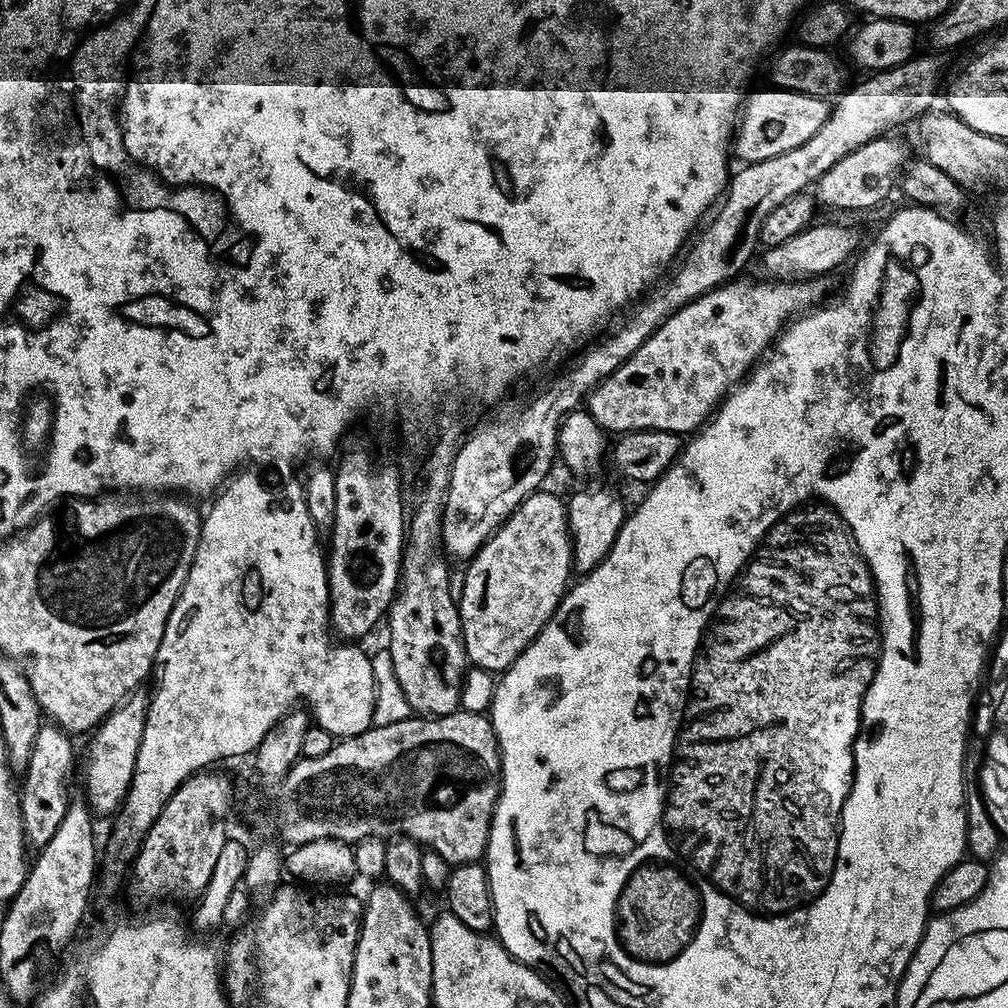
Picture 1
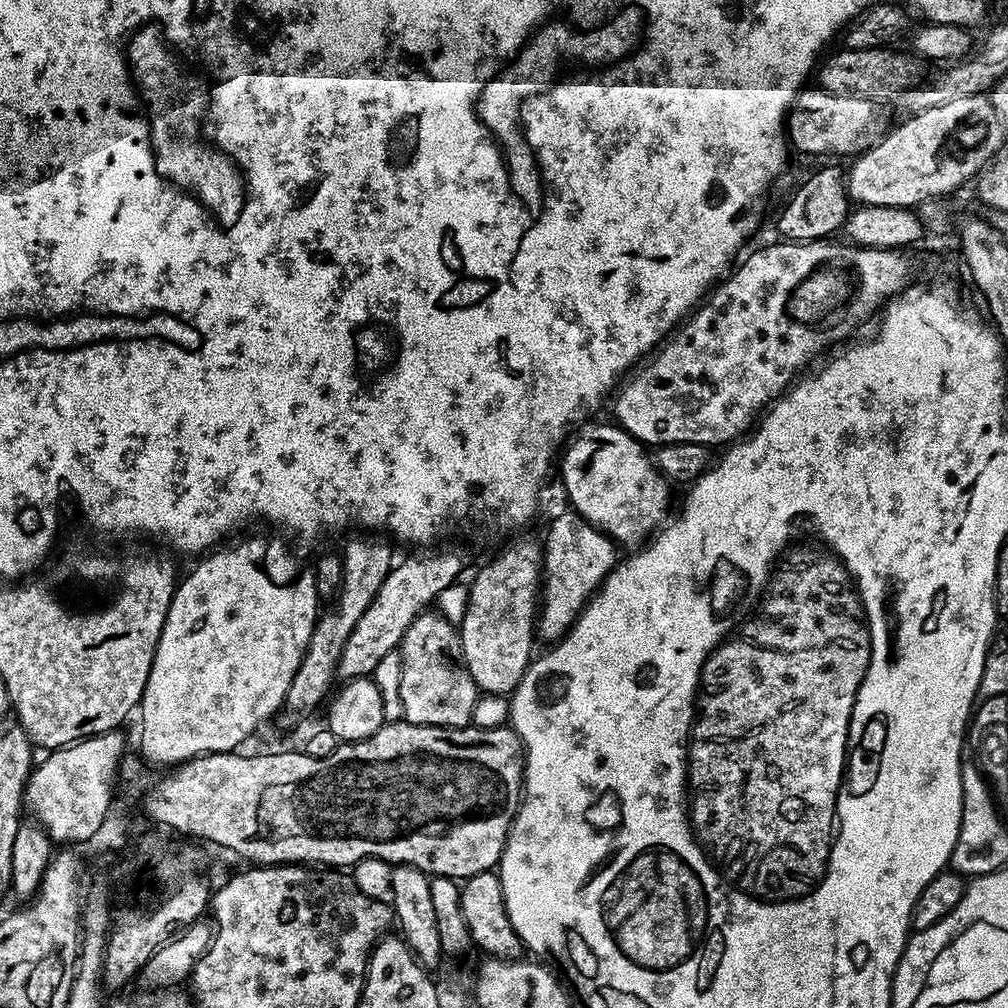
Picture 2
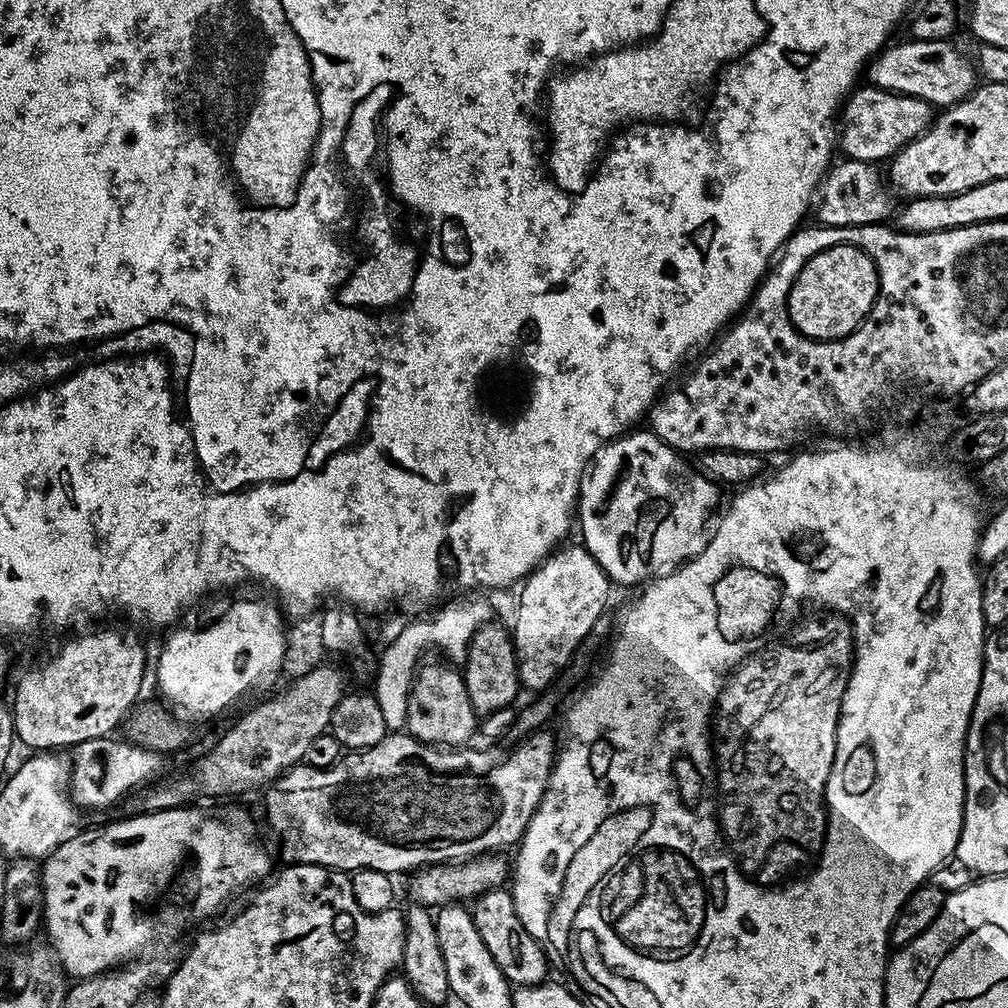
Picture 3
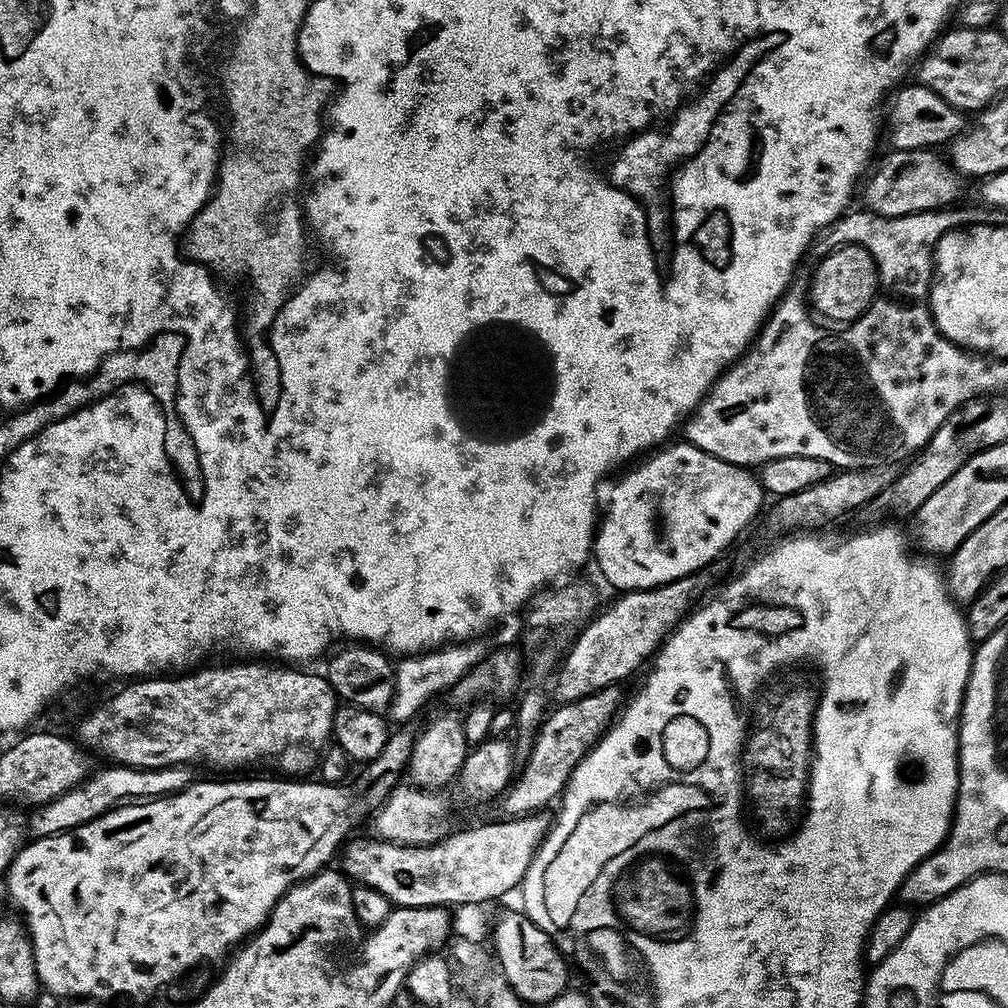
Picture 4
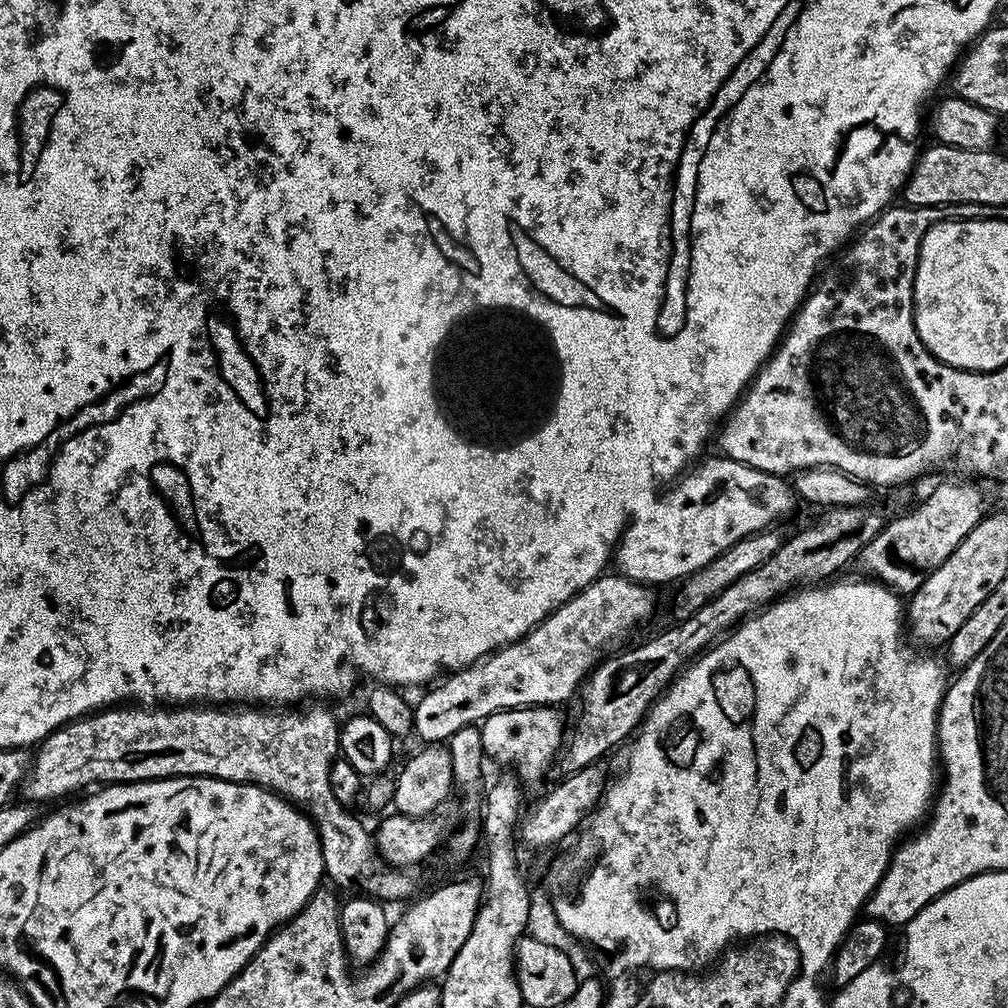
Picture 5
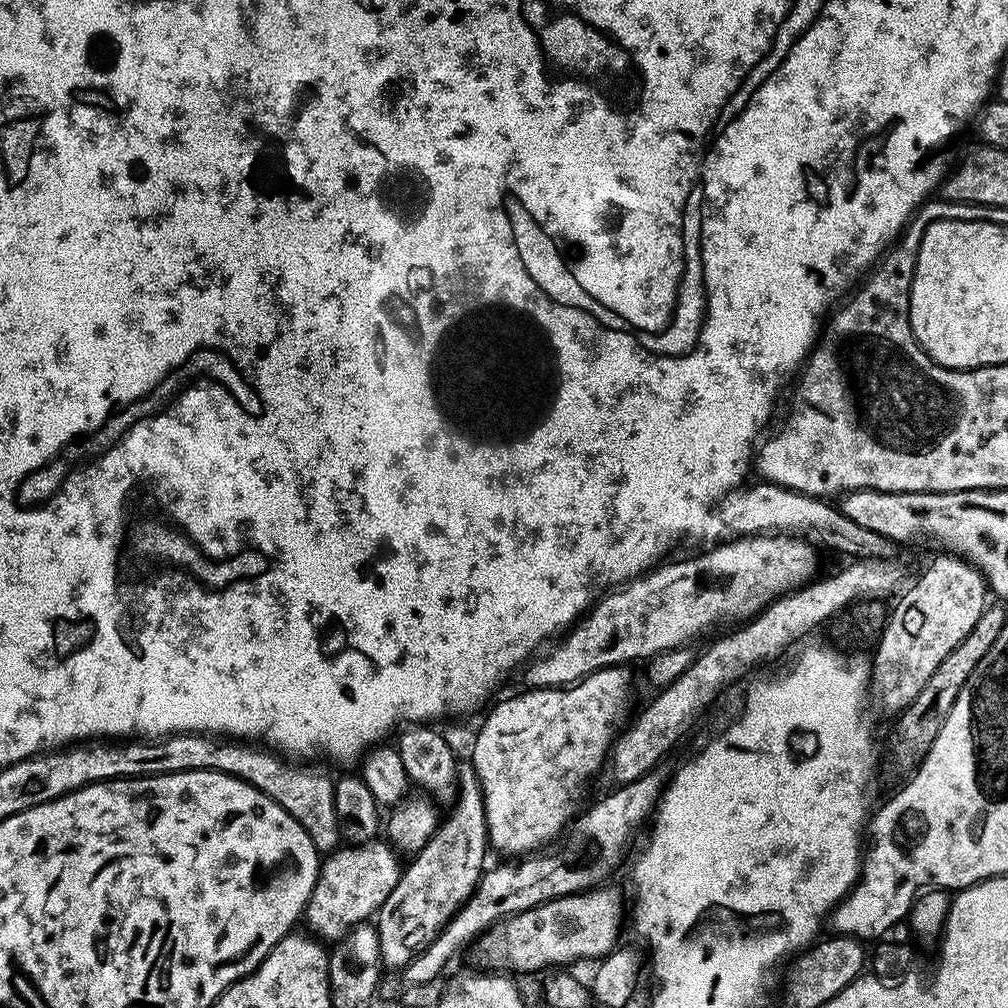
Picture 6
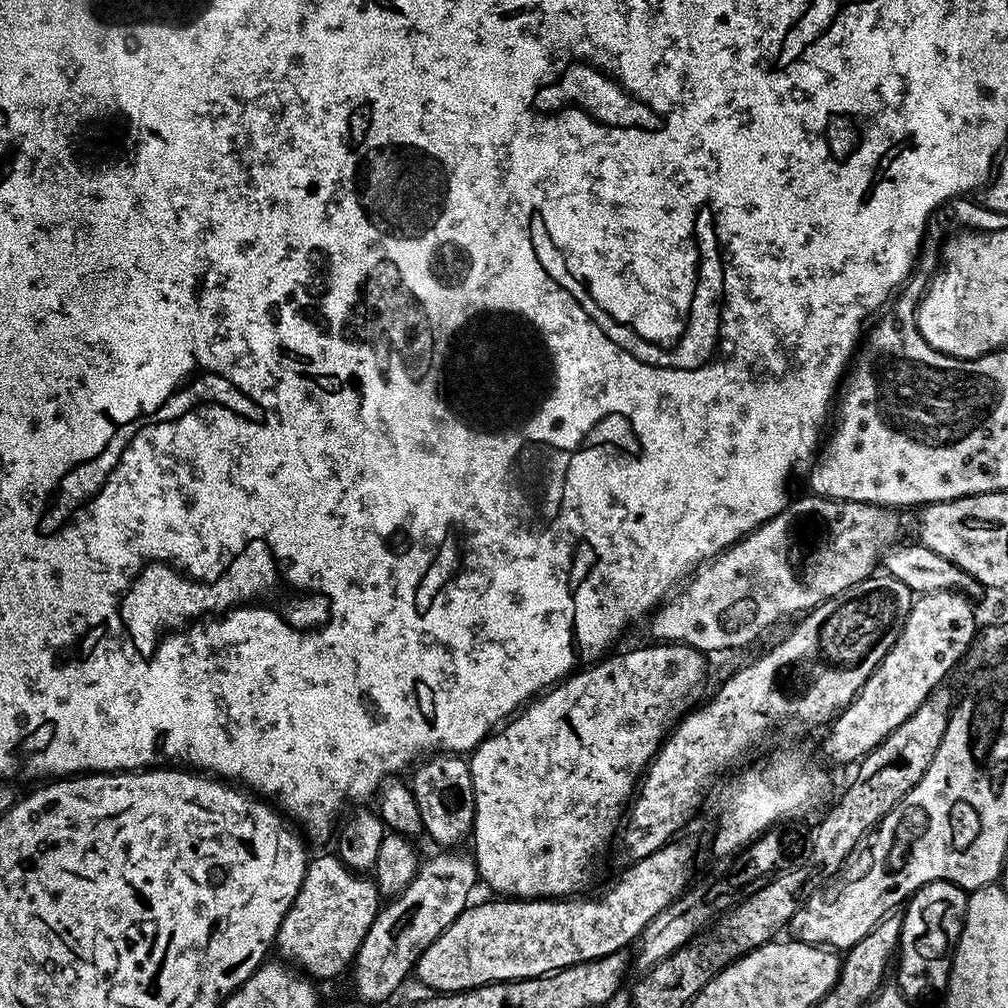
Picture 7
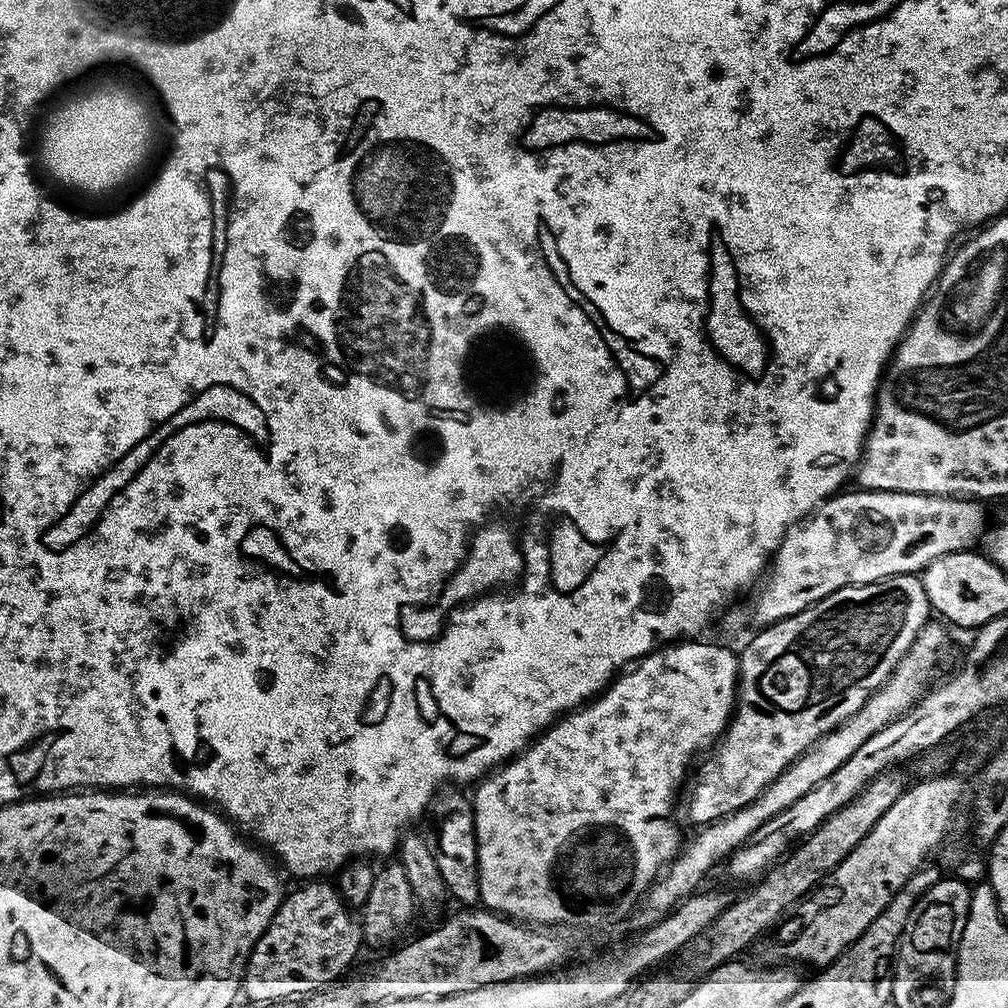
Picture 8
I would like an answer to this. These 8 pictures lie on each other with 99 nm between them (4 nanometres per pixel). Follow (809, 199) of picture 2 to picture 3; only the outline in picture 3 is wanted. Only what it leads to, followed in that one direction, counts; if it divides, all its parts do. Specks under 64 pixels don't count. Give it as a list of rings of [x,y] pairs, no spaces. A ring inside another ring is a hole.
[[[844,158],[841,161],[841,164],[836,162],[829,167],[822,181],[822,187],[818,192],[818,203],[814,208],[814,216],[816,212],[817,218],[820,219],[817,221],[826,228],[853,228],[863,224],[885,223],[894,212],[893,193],[886,183],[885,173],[883,176],[876,169],[879,167],[870,160]]]

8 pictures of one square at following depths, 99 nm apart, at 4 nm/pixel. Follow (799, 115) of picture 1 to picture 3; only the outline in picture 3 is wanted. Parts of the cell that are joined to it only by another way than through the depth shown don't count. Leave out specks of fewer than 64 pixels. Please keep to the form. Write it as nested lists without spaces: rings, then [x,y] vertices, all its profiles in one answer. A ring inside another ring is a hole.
[[[860,86],[842,105],[838,148],[841,153],[844,151],[843,155],[850,160],[888,162],[907,144],[921,136],[930,127],[933,119],[933,106],[920,97],[892,92],[890,89]]]

